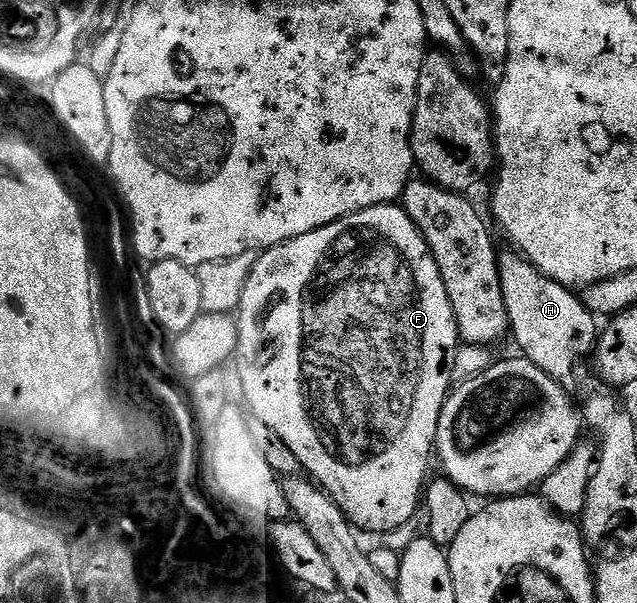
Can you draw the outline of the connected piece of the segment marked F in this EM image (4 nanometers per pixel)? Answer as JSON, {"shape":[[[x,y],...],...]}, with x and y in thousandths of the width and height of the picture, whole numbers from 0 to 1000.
{"shape":[[[622,337],[589,340],[413,415],[403,425],[402,441],[396,444],[392,463],[386,463],[386,476],[377,491],[370,547],[374,569],[367,607],[377,617],[377,638],[391,672],[388,677],[392,682],[396,677],[400,697],[418,701],[418,708],[424,708],[430,721],[455,741],[473,779],[520,824],[560,879],[615,884],[631,876],[651,854],[653,842],[658,846],[662,837],[662,819],[673,789],[672,763],[680,763],[684,743],[688,695],[703,653],[713,643],[713,595],[725,570],[719,536],[713,529],[713,509],[706,509],[706,489],[700,489],[700,469],[694,469],[688,436],[681,436],[681,423],[644,357],[637,357],[634,345]]]}

